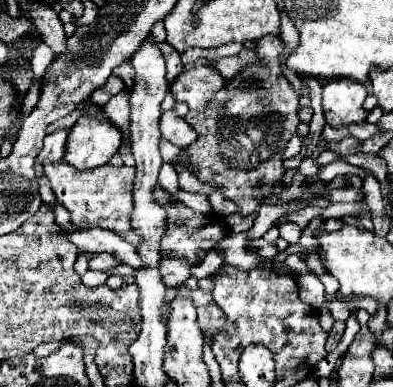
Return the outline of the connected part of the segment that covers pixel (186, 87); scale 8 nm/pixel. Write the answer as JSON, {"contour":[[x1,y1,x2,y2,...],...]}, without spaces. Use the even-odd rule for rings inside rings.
{"contour":[[199,65,189,71,183,71,171,83,169,93,177,103,187,103,189,109,203,111,205,97,215,93,221,85,223,85,223,77,215,69,207,65]]}

